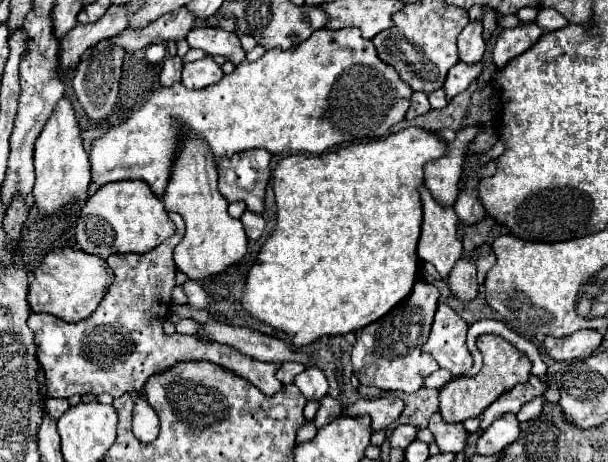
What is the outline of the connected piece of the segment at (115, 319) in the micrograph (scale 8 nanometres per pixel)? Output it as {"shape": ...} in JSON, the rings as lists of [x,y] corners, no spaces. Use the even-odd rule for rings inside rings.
{"shape":[[[168,214],[176,222],[176,234],[164,240],[156,250],[146,254],[112,254],[106,262],[114,270],[114,282],[106,296],[98,304],[96,312],[76,324],[68,324],[48,314],[32,312],[28,326],[34,332],[36,358],[46,372],[48,394],[52,398],[70,398],[74,394],[102,394],[122,396],[130,392],[134,396],[132,432],[142,442],[152,442],[158,436],[158,416],[140,396],[148,376],[162,372],[182,360],[208,360],[236,376],[252,382],[264,394],[274,396],[282,390],[282,382],[276,378],[280,364],[260,362],[236,352],[228,344],[216,344],[214,340],[202,340],[196,334],[166,334],[164,320],[170,312],[170,296],[174,288],[176,266],[172,252],[184,238],[184,220],[180,214]]]}

